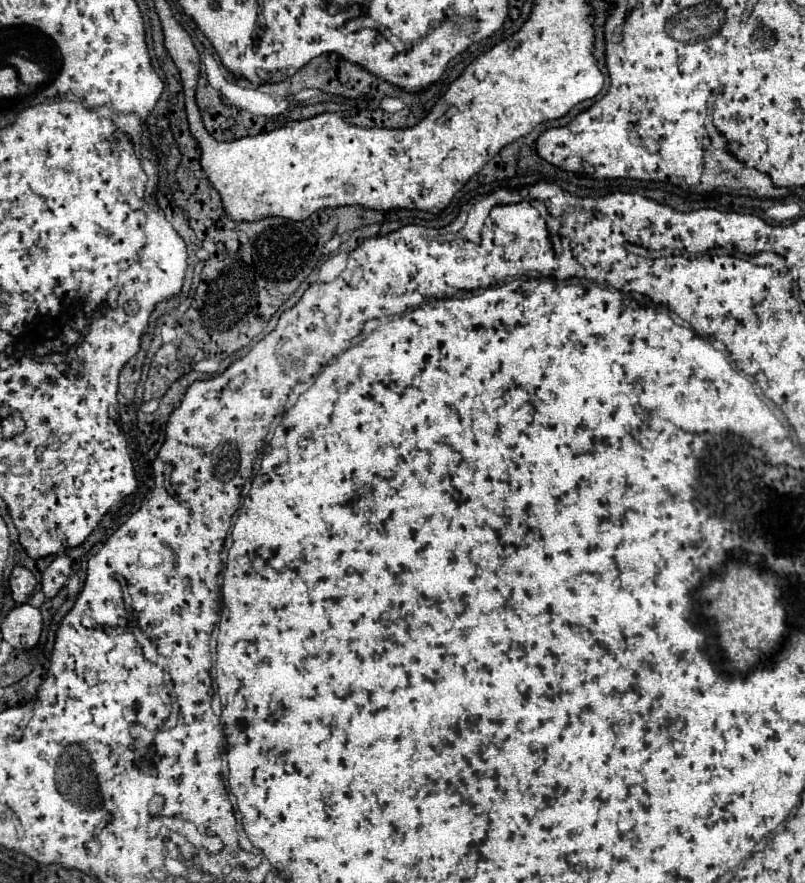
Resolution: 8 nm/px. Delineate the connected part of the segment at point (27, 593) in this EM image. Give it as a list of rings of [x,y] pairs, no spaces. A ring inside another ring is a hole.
[[[16,566],[10,574],[10,592],[12,592],[12,598],[16,604],[24,604],[28,602],[28,598],[32,596],[36,588],[36,580],[32,576],[30,570],[22,568],[22,566]]]

